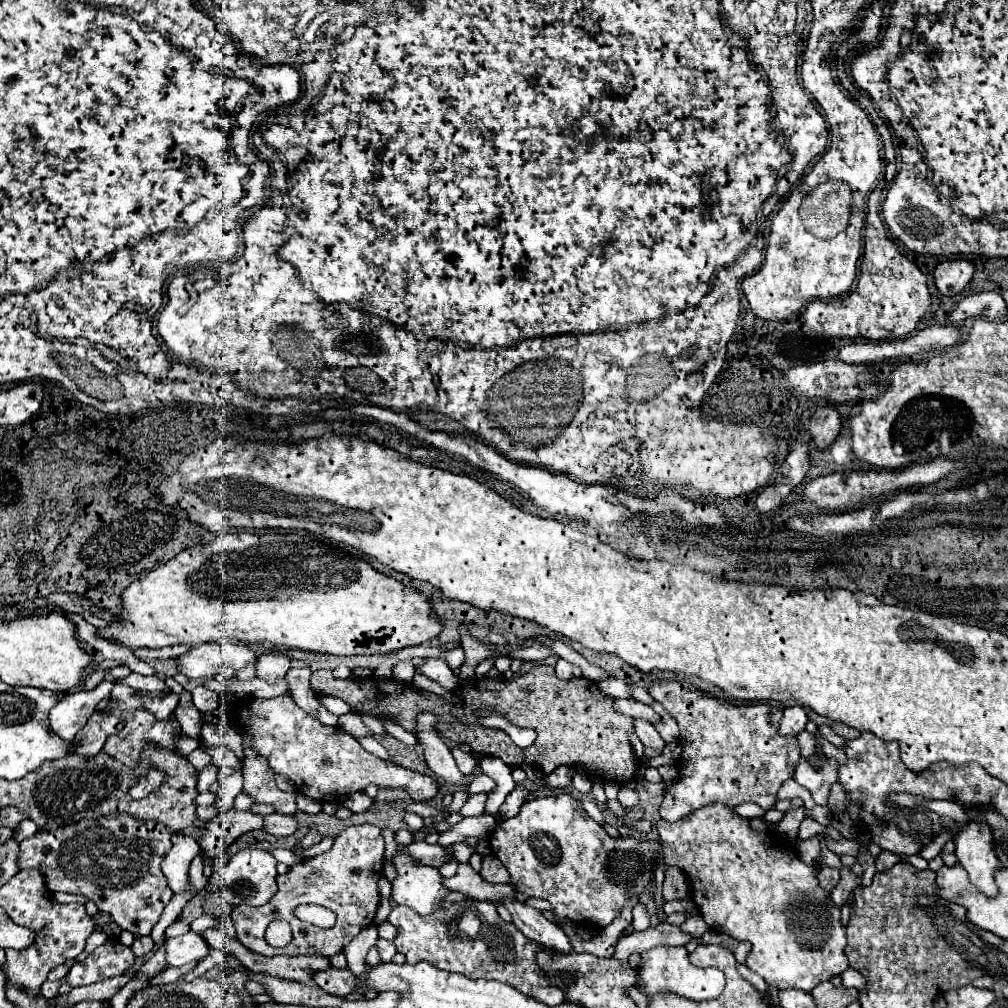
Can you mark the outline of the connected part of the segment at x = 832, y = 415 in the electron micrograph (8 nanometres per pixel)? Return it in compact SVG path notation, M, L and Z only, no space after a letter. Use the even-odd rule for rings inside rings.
M830 406L818 408L814 416L810 418L810 434L812 434L814 444L820 450L828 448L836 440L836 436L840 434L840 428L842 428L842 418Z

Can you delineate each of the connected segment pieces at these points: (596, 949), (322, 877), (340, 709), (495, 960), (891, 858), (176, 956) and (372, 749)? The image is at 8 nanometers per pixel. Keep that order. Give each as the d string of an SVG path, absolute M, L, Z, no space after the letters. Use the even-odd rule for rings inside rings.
M624 906L622 914L616 918L616 922L612 922L610 926L600 930L600 934L592 940L572 938L572 924L568 924L568 922L562 928L570 934L568 938L574 946L574 952L588 952L588 954L594 954L600 958L610 958L614 954L614 946L616 946L620 934L630 926L630 922L632 922L632 906Z
M360 824L360 826L348 826L346 830L342 830L336 840L334 840L334 846L330 852L324 852L316 858L310 858L310 860L304 860L296 866L292 866L286 874L280 874L278 876L278 892L270 898L270 902L266 902L264 906L246 906L246 904L240 904L240 906L234 906L232 908L232 922L234 922L234 928L236 928L236 936L238 940L252 952L256 954L262 954L262 956L322 956L322 958L332 958L336 954L342 952L342 948L366 926L370 926L374 922L374 914L376 914L376 908L378 908L378 902L380 902L380 894L378 894L378 878L382 874L382 864L384 864L384 838L382 838L382 832L380 828L372 826L372 824ZM302 902L310 902L310 904L320 904L320 906L326 906L330 908L332 912L336 912L336 924L332 928L316 928L300 918L294 916L294 910L296 906L300 906ZM272 920L284 920L292 926L292 942L286 944L284 948L274 948L266 942L264 938L264 932L268 928L268 924Z
M320 696L320 704L322 704L328 712L332 712L332 714L336 714L336 716L342 716L342 714L352 712L352 710L348 710L348 704L346 704L344 700L336 698L336 696Z
M456 894L456 902L446 906L444 910L438 910L438 914L420 916L412 908L406 906L394 906L388 922L398 928L398 936L394 938L394 944L398 952L406 956L408 964L428 962L436 966L438 970L446 972L460 972L468 978L486 978L486 980L500 980L504 984L510 984L512 988L520 990L522 994L544 1002L548 1006L556 1006L564 1002L564 994L560 988L550 986L542 970L536 966L536 950L540 950L540 944L532 942L512 922L504 922L496 906L490 902L478 902L472 898L466 898L464 894ZM466 910L472 910L480 918L480 932L476 936L470 936L456 928L456 922L464 916Z
M880 852L880 856L876 858L876 870L878 872L884 872L884 870L888 870L888 868L892 868L894 864L898 864L898 862L902 862L902 858L900 856L896 856L896 854L892 854L892 852Z
M186 932L178 938L166 940L166 964L184 966L188 962L200 962L210 952L208 942L198 932Z
M367 736L358 739L358 742L363 746L365 750L371 754L382 758L388 762L392 762L387 750L375 739L374 736Z

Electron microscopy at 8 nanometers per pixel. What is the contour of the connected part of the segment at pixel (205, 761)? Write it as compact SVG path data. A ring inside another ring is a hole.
M200 746L200 748L196 748L194 752L190 752L188 756L186 756L186 760L196 768L196 774L198 772L202 772L206 766L210 766L212 764L212 756Z

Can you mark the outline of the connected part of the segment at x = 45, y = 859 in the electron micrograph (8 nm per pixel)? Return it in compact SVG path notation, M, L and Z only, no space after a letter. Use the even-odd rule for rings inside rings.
M108 814L54 832L38 830L36 836L20 842L18 868L44 868L44 880L52 884L52 892L86 896L96 902L98 910L108 912L120 928L134 936L148 936L174 896L160 870L170 848L170 832L160 822L136 822L128 814Z

